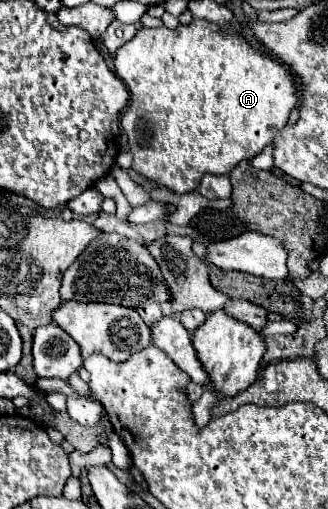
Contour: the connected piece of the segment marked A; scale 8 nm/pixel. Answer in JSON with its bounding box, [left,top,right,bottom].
[114,18,298,194]

